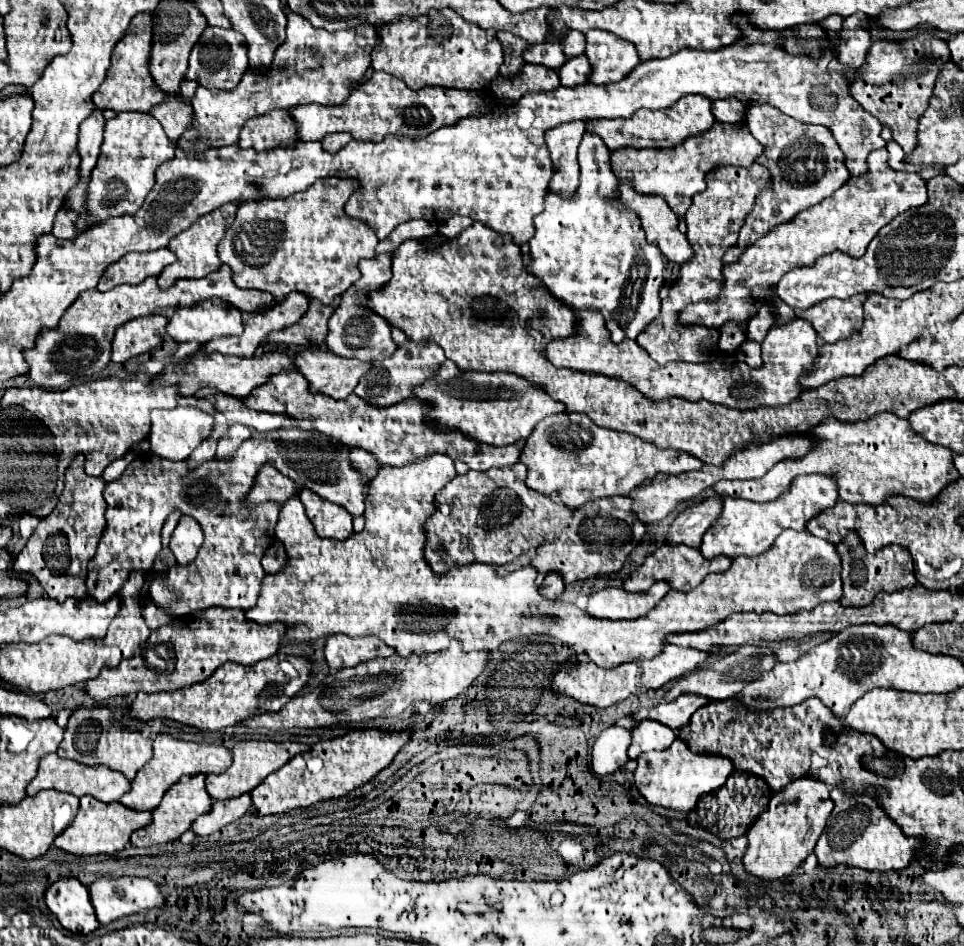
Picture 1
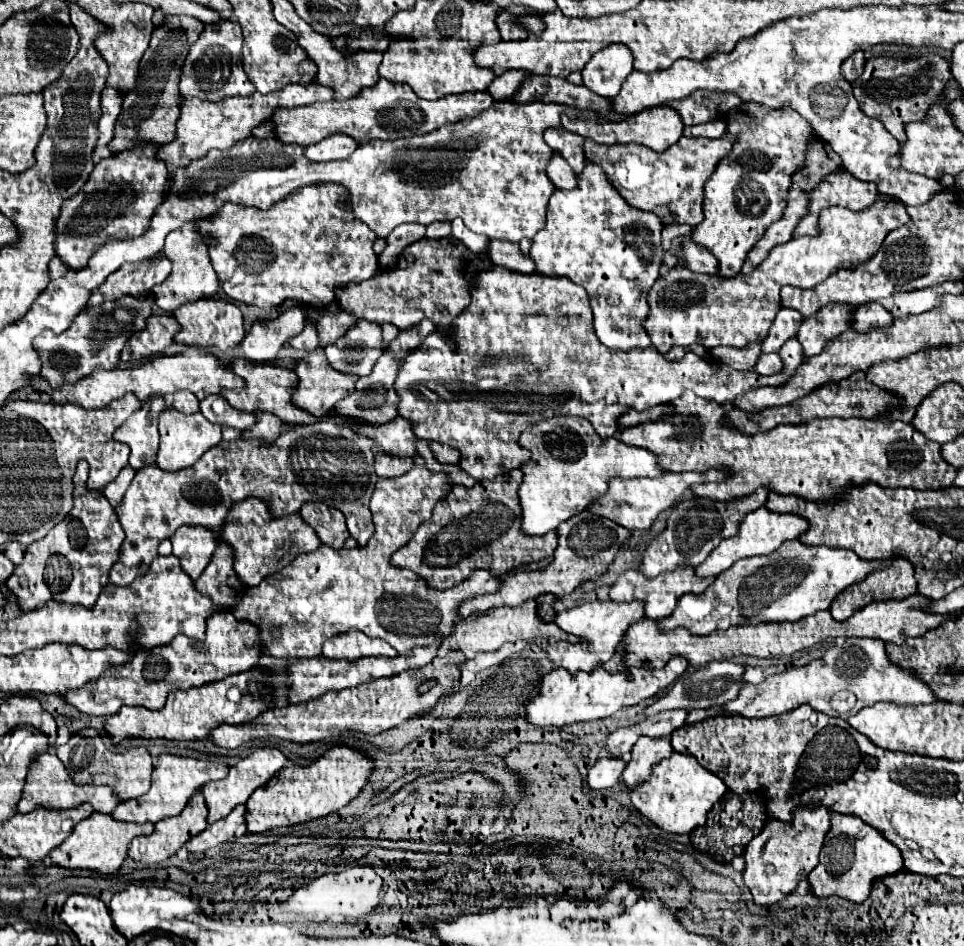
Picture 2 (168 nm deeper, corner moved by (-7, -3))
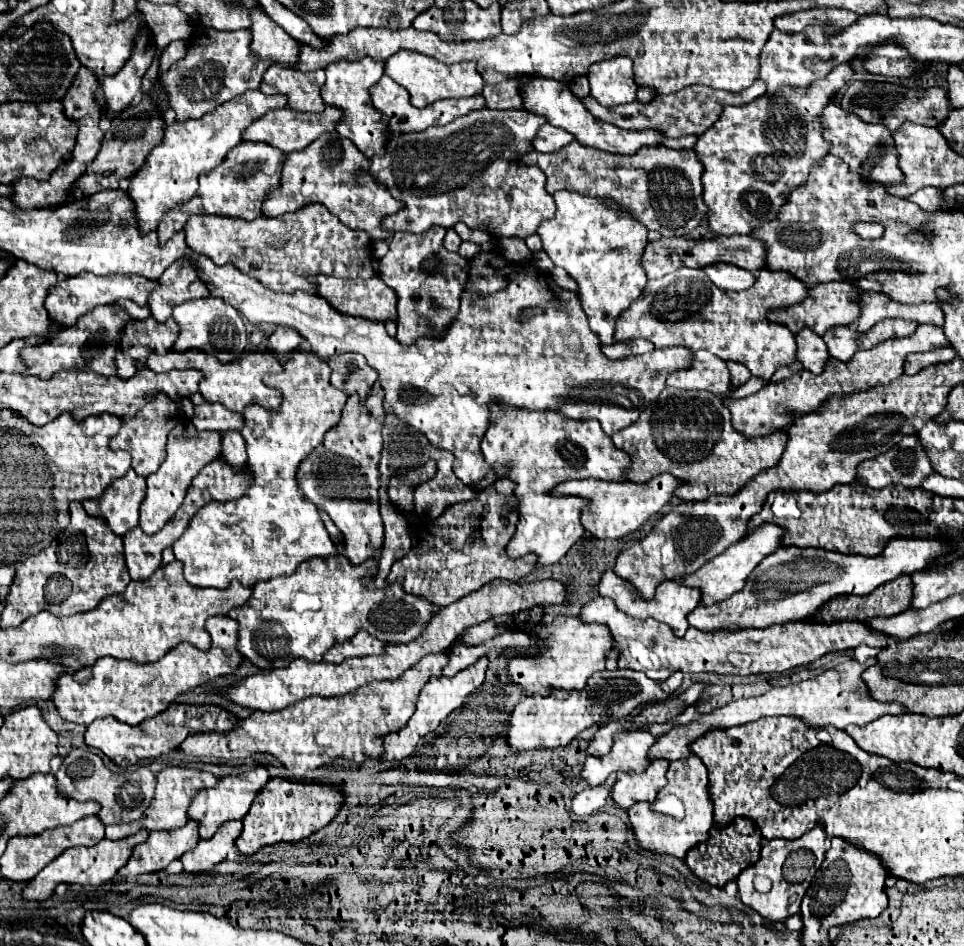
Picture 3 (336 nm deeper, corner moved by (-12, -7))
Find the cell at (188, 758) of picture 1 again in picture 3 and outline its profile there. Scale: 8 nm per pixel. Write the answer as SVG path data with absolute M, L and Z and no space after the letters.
M166 766L164 770L158 772L156 776L156 796L150 802L148 810L144 812L144 816L136 822L126 822L126 824L110 824L106 826L106 838L118 840L118 838L126 838L130 834L136 834L140 828L146 830L176 830L186 826L188 822L188 806L192 802L192 798L206 788L212 788L218 784L218 778L210 772L204 770L196 770L196 768L186 768L186 766Z

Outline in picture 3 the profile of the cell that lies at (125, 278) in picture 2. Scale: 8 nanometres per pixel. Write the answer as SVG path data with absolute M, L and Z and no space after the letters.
M78 274L78 276L70 276L70 278L60 280L54 288L48 290L46 310L62 326L72 326L72 324L76 324L76 318L80 318L82 314L86 314L94 306L112 304L112 302L122 300L122 298L128 298L128 300L140 304L140 306L148 306L148 296L150 296L150 292L156 286L158 286L158 280L148 280L144 276L118 276L118 274L116 276L96 276L96 274Z

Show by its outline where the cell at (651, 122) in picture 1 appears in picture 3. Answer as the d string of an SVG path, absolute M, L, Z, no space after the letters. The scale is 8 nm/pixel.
M532 78L526 86L522 86L522 96L524 96L524 108L528 112L544 116L552 126L558 126L570 134L582 144L582 146L592 146L596 150L612 152L612 154L634 154L642 146L660 146L664 140L664 134L660 130L620 130L612 124L596 120L584 104L570 92L568 84L556 82L556 80L546 80L546 78Z

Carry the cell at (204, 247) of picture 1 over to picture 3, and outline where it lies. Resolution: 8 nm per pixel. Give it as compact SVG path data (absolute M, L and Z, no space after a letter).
M182 258L180 262L174 262L170 268L166 268L166 272L160 276L160 288L150 294L148 306L158 322L166 322L172 316L174 306L186 300L208 296L208 286L200 282L196 266L192 266L188 258Z

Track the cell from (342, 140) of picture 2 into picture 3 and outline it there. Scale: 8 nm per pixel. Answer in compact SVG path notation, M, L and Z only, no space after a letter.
M336 132L322 134L304 150L286 156L282 184L278 190L268 194L262 212L266 216L284 216L286 212L294 212L310 202L320 202L348 228L364 230L370 234L372 240L388 240L390 234L380 228L380 220L386 214L394 214L396 210L400 210L402 204L394 200L388 194L386 186L378 184L374 178L356 178L356 174L366 168L368 158L360 154L360 150L348 138Z

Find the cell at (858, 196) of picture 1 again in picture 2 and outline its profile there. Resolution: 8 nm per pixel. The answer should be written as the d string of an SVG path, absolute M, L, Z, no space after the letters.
M881 196L875 206L869 206L867 210L851 212L841 206L831 206L823 210L821 214L821 234L815 238L795 238L789 240L783 246L775 246L771 254L751 272L751 274L737 274L733 278L719 278L709 274L695 274L685 264L677 266L673 270L667 270L667 274L661 274L657 282L651 286L647 294L649 302L649 314L643 322L643 328L647 330L653 346L667 354L675 346L691 346L699 344L707 350L715 346L733 346L733 348L745 348L749 342L763 342L769 334L769 328L781 308L779 304L779 290L781 286L795 286L795 288L813 288L819 282L823 282L827 276L831 276L839 262L851 260L851 262L867 262L873 258L873 254L883 244L883 238L893 230L909 222L909 214L905 212L905 206L901 202L895 202L895 198Z

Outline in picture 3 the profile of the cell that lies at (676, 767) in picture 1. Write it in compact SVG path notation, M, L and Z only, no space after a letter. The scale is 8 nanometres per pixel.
M692 754L688 758L670 762L666 778L668 784L660 790L654 802L636 802L636 806L628 810L630 824L642 848L684 858L692 846L708 838L710 828L714 826L714 806L708 790L708 774L702 760Z

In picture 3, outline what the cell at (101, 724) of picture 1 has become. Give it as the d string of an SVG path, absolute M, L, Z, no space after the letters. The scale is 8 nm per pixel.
M74 748L68 756L64 756L64 762L56 772L56 780L60 792L68 798L100 802L102 810L98 812L98 818L104 824L138 820L150 806L156 786L156 776L150 772L148 766L138 766L134 772L128 774L114 774L104 766L102 758L88 748Z

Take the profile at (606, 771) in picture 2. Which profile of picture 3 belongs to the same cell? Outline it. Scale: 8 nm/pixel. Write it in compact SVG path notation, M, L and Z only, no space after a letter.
M600 784L600 786L588 786L584 788L582 792L578 792L572 800L572 812L578 816L578 818L586 818L590 816L592 812L600 810L608 796L610 796L612 788L608 788L606 784Z

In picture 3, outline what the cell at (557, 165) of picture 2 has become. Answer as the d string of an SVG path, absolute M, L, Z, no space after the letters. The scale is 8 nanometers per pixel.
M572 142L552 154L532 150L524 154L522 162L538 166L546 174L546 190L550 194L572 190L584 196L612 198L648 226L648 230L656 230L662 236L686 236L706 218L706 204L700 186L704 166L700 166L694 150L644 146L634 156L618 156Z

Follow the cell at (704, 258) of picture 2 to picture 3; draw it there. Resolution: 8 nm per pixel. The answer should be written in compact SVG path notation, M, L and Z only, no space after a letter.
M724 262L704 266L704 274L722 290L746 290L754 284L754 276L746 270L740 270L736 266L728 266Z

